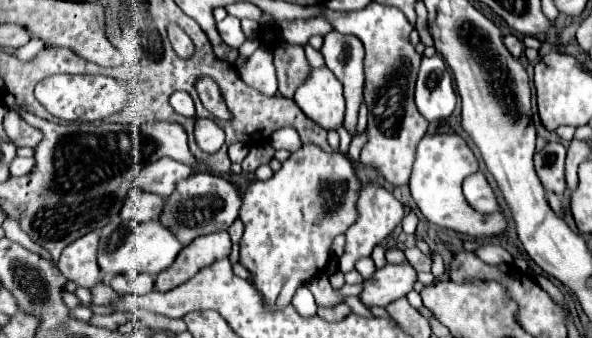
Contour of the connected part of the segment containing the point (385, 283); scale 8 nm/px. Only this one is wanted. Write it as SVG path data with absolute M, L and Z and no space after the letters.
M387 264L375 270L373 276L363 282L363 292L359 294L359 300L367 308L385 308L393 300L407 296L407 292L413 290L415 280L417 272L411 264Z

